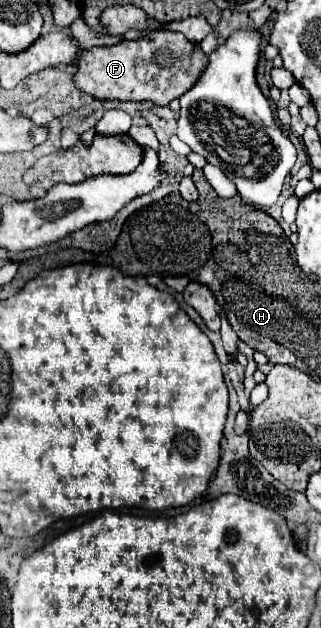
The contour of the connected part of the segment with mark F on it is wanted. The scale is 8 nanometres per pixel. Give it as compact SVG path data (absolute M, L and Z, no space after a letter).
M156 30L138 40L122 40L114 46L82 48L74 60L74 84L98 100L150 100L166 106L170 100L180 98L208 64L206 54L198 44L192 44L180 32Z

